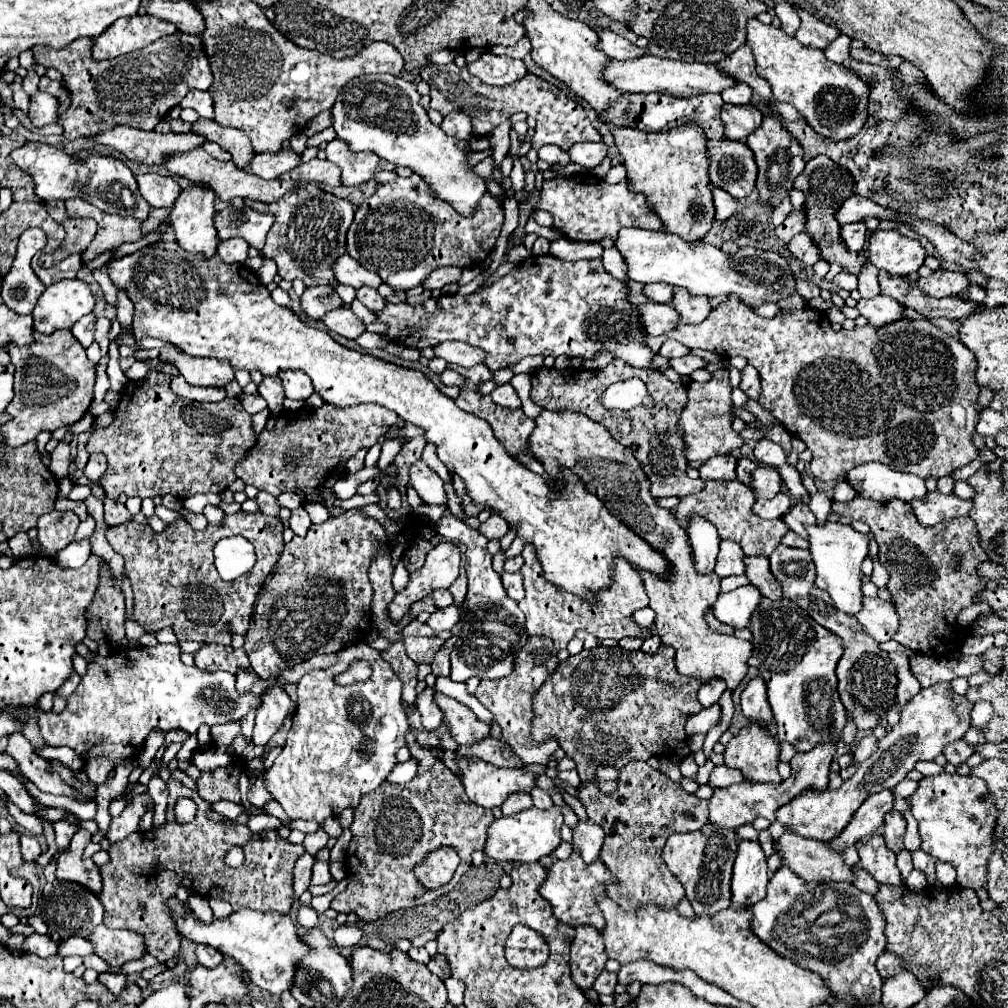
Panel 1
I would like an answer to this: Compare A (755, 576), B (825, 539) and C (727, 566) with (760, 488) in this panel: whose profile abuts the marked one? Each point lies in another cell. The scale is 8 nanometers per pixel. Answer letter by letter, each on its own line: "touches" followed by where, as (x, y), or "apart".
A: apart
B: apart
C: apart

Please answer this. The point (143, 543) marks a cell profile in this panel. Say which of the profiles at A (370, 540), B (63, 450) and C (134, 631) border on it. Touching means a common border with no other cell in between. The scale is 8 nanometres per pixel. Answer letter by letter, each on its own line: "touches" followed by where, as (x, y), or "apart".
A: touches (261, 587)
B: apart
C: touches (139, 624)

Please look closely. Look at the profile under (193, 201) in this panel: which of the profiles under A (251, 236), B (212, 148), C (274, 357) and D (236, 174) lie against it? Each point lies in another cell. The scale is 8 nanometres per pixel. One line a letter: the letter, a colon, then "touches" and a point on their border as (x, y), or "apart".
A: touches (215, 227)
B: apart
C: touches (191, 252)
D: touches (205, 187)

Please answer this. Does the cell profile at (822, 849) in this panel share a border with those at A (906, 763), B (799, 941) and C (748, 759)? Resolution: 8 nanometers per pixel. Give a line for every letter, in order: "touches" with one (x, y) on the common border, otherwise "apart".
A: touches (805, 837)
B: touches (813, 882)
C: apart

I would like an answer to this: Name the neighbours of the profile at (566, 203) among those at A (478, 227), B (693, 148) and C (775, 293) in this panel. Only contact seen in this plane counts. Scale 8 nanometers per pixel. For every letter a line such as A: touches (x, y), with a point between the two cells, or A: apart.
A: apart
B: touches (645, 202)
C: touches (637, 228)

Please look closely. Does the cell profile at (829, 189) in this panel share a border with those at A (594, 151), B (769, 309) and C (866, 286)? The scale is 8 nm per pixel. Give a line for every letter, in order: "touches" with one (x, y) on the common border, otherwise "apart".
A: apart
B: apart
C: touches (861, 267)

